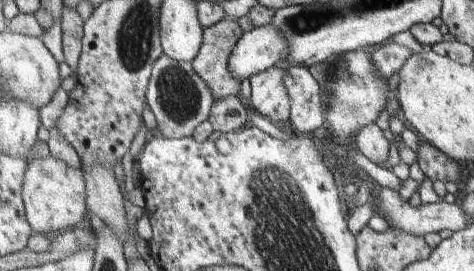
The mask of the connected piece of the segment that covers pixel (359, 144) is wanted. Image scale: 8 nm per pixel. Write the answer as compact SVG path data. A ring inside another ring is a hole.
M376 124L362 128L354 139L353 147L376 165L383 165L390 157L390 141Z

